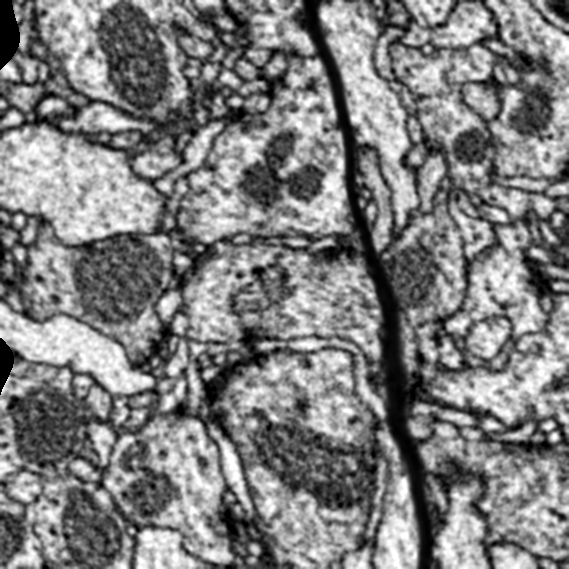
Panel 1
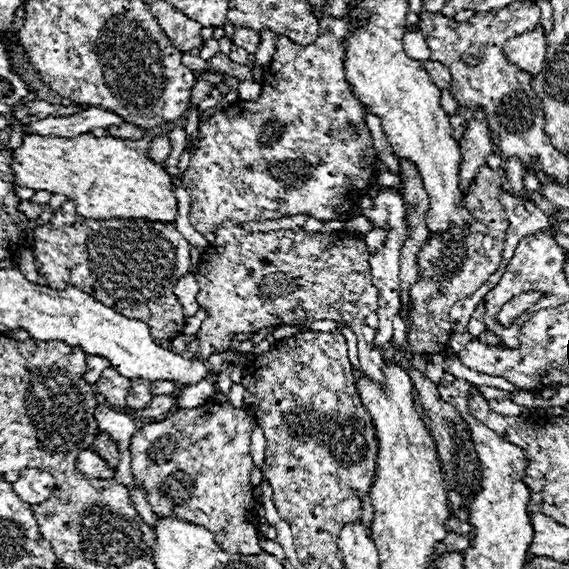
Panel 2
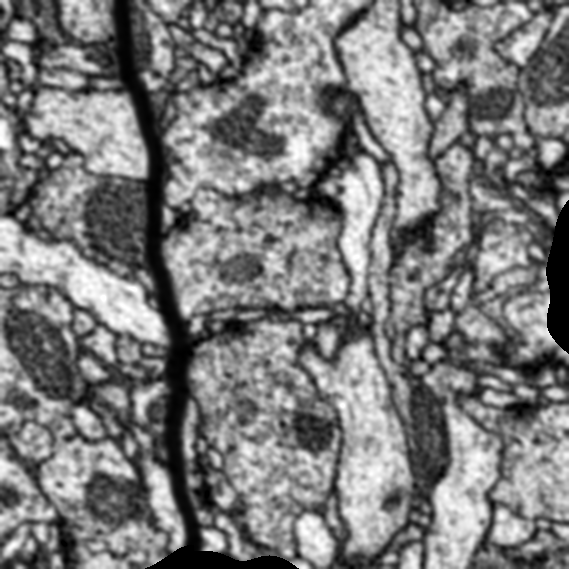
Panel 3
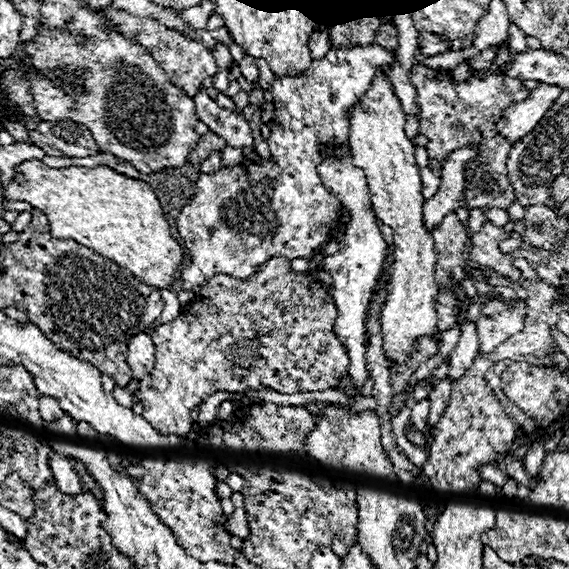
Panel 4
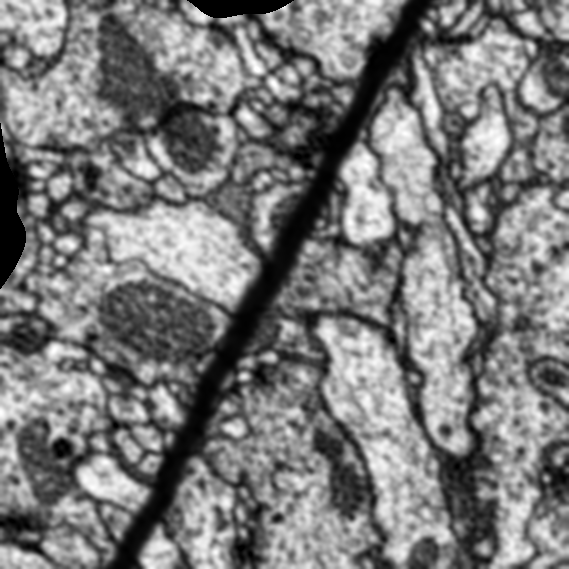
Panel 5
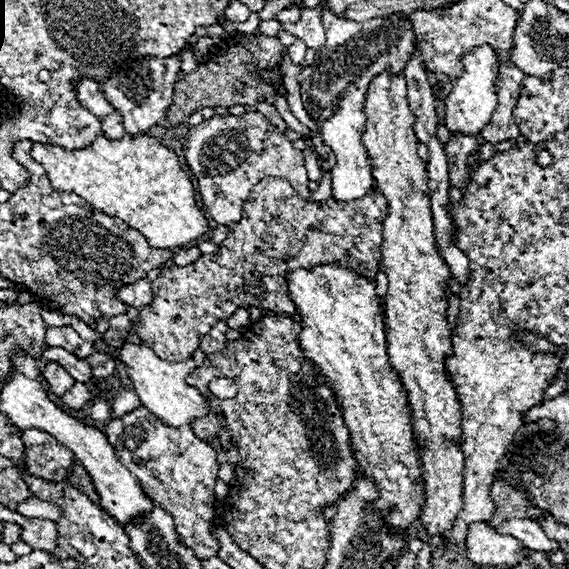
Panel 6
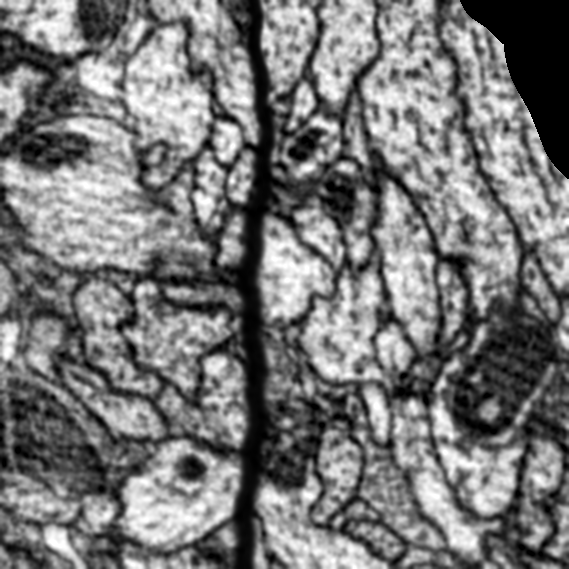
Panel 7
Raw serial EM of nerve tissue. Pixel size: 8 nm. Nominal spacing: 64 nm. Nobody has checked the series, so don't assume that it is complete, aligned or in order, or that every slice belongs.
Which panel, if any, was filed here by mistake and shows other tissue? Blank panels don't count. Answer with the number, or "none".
7

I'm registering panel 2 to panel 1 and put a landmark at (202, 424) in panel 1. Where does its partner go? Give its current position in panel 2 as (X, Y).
(234, 411)

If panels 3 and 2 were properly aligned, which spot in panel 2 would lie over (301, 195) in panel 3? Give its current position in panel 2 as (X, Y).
(325, 219)

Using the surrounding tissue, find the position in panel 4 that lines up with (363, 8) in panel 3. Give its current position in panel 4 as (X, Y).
(359, 83)

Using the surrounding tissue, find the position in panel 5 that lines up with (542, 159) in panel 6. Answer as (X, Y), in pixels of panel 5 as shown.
(567, 198)

